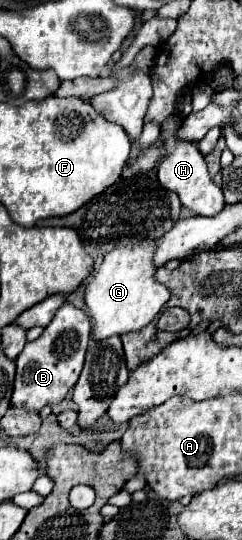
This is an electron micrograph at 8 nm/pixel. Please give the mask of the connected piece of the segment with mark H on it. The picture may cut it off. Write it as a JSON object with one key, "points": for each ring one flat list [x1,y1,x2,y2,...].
{"points":[[181,117,167,119,161,125,161,141,163,141,165,149,167,149,167,155,163,157,163,161,157,167,157,179,165,189,175,191,179,195,181,205,185,209,189,209,189,211,193,211,197,215,203,215,203,217,213,217,213,215,217,215,221,211,221,207,225,207,223,191,209,177,207,163,205,163,203,155,199,153,199,149,195,149,191,143,183,141,183,139,177,139,179,125,181,125]]}

